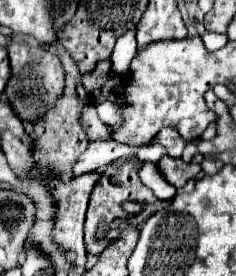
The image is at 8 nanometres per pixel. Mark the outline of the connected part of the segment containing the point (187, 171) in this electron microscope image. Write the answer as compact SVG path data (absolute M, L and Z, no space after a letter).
M162 156L156 166L158 166L160 174L164 176L164 180L168 184L172 184L176 190L184 188L186 182L200 172L200 164L190 164L188 166L184 160L176 160L172 156Z

